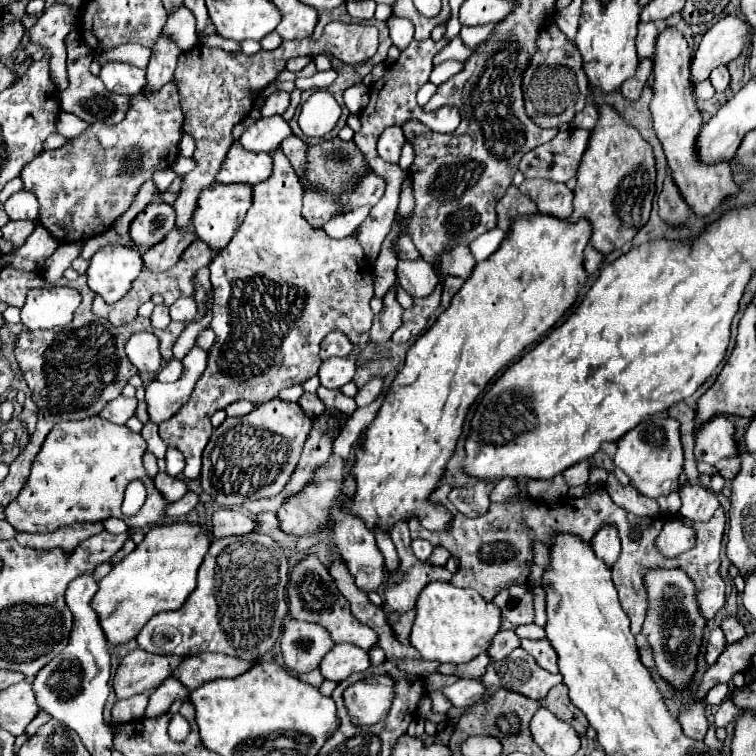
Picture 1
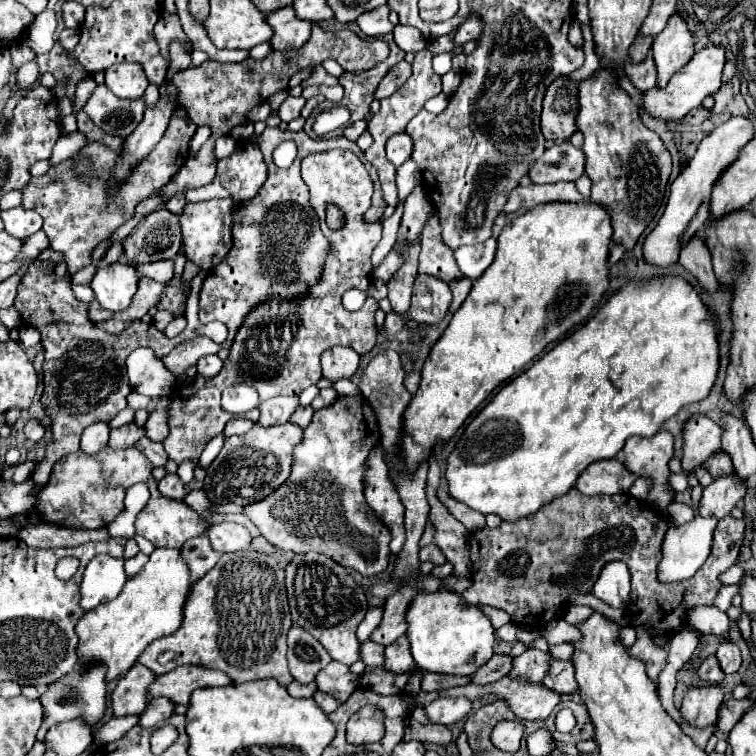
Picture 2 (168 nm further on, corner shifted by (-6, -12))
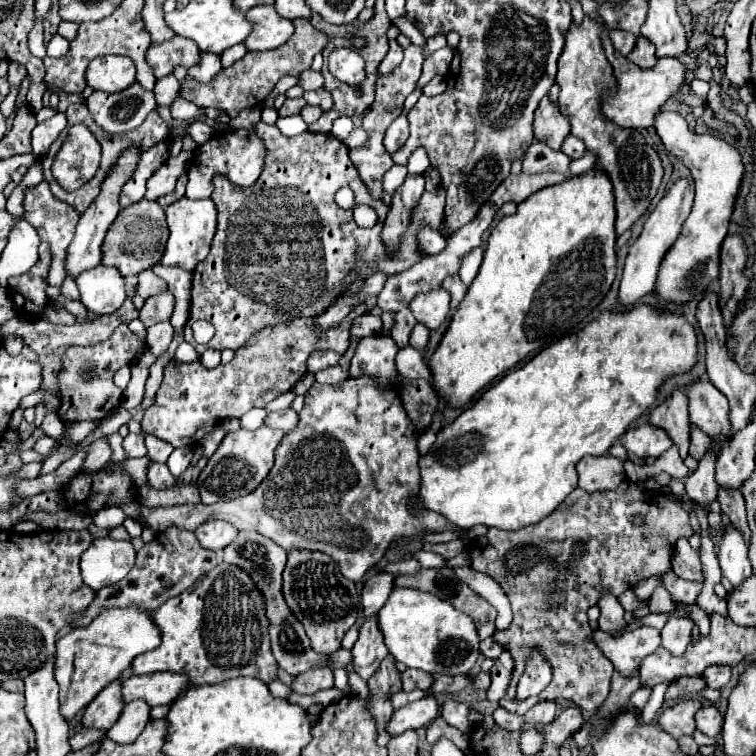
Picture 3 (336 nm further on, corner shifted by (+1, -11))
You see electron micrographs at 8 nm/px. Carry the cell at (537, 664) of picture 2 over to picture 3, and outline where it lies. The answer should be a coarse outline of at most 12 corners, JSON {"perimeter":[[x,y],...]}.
{"perimeter":[[510,653],[496,659],[492,685],[488,689],[490,701],[500,701],[506,695],[514,659]]}

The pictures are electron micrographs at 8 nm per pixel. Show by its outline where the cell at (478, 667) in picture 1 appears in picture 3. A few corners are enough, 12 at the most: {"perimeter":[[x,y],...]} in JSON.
{"perimeter":[[406,669],[402,689],[428,691],[433,677],[424,671]]}

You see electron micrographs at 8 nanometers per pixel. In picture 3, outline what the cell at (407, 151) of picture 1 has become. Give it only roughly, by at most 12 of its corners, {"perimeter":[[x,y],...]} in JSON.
{"perimeter":[[394,165],[384,175],[384,189],[394,191],[406,179],[406,167]]}

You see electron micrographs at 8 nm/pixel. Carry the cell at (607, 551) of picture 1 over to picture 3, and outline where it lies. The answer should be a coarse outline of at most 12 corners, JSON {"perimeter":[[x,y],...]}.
{"perimeter":[[610,591],[598,599],[600,629],[618,631],[624,609]]}

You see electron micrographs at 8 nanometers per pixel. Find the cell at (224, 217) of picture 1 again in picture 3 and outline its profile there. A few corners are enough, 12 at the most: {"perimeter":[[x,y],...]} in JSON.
{"perimeter":[[212,199],[166,209],[160,263],[194,271],[216,233]]}

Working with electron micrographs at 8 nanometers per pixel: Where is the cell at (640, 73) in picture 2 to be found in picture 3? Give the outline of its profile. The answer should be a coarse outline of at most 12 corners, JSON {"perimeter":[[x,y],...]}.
{"perimeter":[[638,37],[628,59],[640,69],[656,65],[654,47]]}

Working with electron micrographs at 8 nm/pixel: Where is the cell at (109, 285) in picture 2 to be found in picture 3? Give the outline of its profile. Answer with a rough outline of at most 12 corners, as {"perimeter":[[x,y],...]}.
{"perimeter":[[96,265],[76,277],[80,299],[96,315],[126,301],[118,269]]}

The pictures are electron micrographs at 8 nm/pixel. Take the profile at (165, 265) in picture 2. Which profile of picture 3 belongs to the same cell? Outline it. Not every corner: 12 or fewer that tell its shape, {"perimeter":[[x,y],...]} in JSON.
{"perimeter":[[152,267],[176,297],[170,323],[182,331],[190,313],[192,273],[178,267]]}

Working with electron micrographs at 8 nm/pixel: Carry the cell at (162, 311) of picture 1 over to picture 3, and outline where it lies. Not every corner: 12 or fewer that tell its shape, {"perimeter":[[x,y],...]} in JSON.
{"perimeter":[[170,291],[146,299],[138,319],[146,327],[168,321],[174,309]]}

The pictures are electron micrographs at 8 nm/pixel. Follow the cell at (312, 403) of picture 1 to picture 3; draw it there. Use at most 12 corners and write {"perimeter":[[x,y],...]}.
{"perimeter":[[294,409],[268,413],[266,425],[292,431],[298,425]]}

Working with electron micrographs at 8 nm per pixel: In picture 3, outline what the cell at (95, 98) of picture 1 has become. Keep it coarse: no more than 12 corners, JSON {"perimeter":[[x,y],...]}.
{"perimeter":[[140,83],[120,93],[92,91],[92,119],[108,133],[138,127],[156,107]]}

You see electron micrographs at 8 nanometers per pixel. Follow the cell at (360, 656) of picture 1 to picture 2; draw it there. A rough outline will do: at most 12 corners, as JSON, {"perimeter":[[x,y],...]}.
{"perimeter":[[333,660],[315,676],[317,690],[345,702],[359,676]]}

